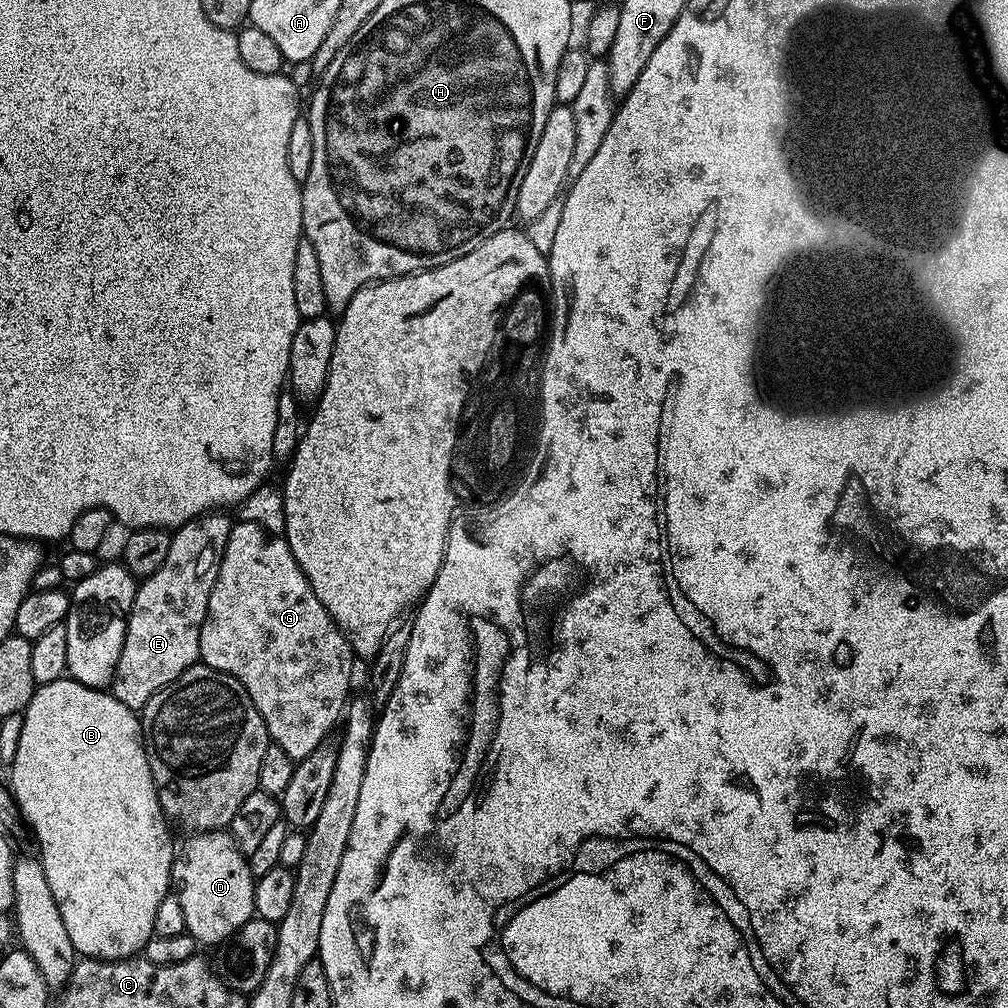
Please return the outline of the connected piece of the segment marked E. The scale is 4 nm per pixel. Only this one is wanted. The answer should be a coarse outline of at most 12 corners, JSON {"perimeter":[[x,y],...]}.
{"perimeter":[[227,515],[139,581],[112,696],[143,710],[200,660]]}

